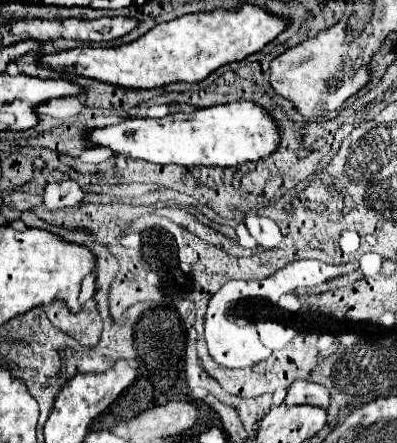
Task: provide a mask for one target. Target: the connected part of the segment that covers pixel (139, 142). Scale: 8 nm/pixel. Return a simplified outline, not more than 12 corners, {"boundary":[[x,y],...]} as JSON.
{"boundary":[[253,101],[93,129],[151,163],[235,167],[279,149]]}

